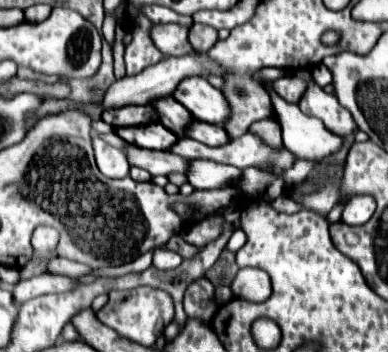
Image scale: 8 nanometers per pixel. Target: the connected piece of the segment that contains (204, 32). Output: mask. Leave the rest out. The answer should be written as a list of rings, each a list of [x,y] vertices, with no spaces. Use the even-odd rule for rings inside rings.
[[[192,24],[192,48],[194,50],[208,52],[210,46],[214,46],[216,40],[218,40],[218,30],[214,30],[212,26]]]

